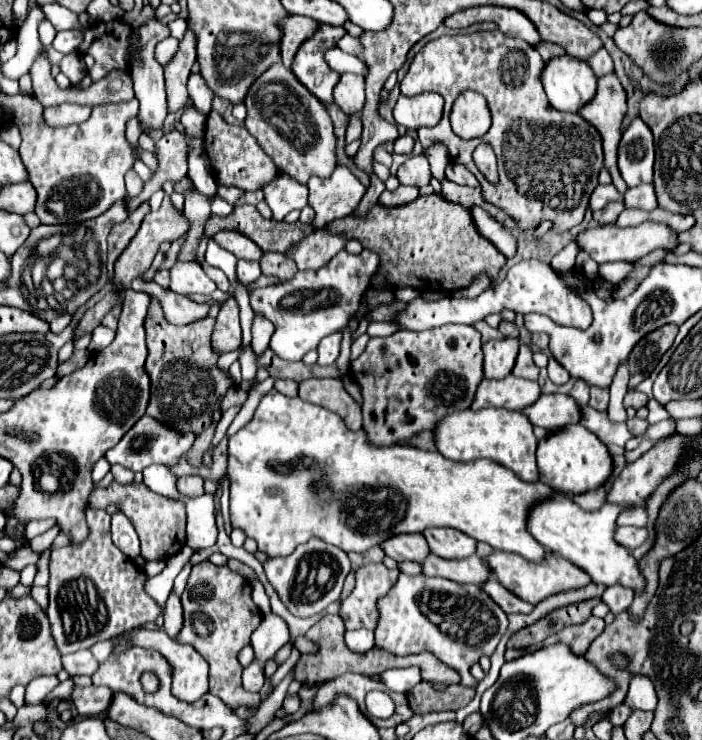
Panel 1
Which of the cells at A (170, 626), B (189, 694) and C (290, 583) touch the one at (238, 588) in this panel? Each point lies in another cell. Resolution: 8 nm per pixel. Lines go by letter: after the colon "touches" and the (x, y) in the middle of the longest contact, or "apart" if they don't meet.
A: touches (183, 617)
B: touches (202, 657)
C: apart

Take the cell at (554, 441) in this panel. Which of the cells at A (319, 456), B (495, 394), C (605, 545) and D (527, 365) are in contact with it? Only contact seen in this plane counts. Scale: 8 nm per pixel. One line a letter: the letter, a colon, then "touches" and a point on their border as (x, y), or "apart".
A: touches (548, 485)
B: apart
C: touches (564, 493)
D: apart

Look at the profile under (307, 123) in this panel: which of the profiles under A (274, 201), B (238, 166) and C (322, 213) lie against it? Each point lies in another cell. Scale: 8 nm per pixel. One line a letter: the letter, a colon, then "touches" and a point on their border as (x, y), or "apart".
A: touches (292, 178)
B: touches (261, 149)
C: touches (322, 178)

